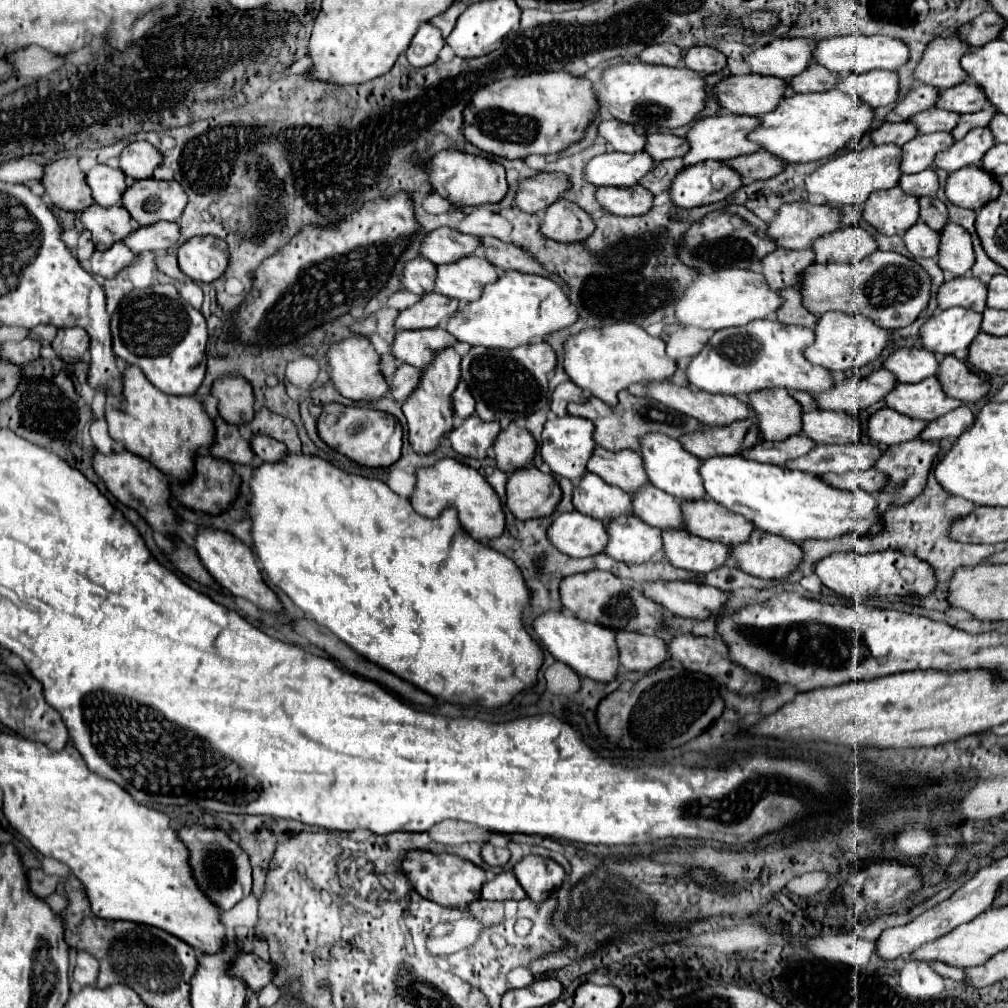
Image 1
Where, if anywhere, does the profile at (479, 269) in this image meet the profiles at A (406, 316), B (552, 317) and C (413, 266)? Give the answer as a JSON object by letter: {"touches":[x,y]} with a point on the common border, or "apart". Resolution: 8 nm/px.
{"A":{"touches":[448,296]},"B":{"touches":[482,290]},"C":{"touches":[434,278]}}

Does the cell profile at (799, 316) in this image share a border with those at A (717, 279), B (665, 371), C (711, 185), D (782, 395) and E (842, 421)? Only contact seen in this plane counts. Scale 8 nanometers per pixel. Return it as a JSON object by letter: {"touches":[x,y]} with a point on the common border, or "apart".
{"A":{"touches":[781,300]},"B":"apart","C":"apart","D":"apart","E":"apart"}

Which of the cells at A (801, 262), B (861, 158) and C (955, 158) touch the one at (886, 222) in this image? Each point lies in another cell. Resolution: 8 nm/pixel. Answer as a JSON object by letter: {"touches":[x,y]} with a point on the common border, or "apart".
{"A":"apart","B":{"touches":[879,190]},"C":"apart"}

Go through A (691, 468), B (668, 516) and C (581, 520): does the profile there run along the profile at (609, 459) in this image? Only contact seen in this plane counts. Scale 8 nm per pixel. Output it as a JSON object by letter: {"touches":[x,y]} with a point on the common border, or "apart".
{"A":{"touches":[643,466]},"B":{"touches":[639,487]},"C":"apart"}

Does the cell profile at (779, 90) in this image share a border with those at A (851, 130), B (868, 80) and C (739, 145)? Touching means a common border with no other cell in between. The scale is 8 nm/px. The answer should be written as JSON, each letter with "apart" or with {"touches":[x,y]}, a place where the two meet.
{"A":{"touches":[775,106]},"B":"apart","C":{"touches":[739,114]}}

